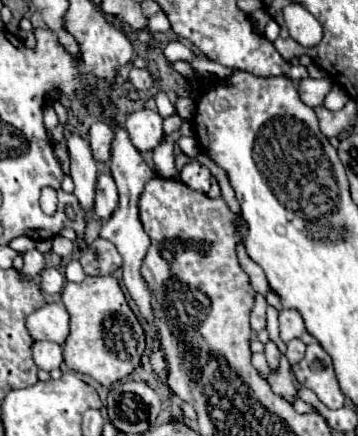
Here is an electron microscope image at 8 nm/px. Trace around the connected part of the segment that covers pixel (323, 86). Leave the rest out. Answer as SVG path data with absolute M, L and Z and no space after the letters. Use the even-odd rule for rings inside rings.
M306 77L306 79L300 79L298 93L300 93L300 99L308 107L314 109L314 107L320 107L324 103L324 97L330 91L330 87L332 87L330 79L312 79L312 77Z

